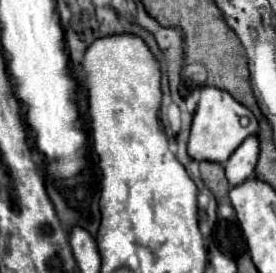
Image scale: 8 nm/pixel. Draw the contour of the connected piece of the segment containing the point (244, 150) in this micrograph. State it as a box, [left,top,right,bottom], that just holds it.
[225,136,259,186]

